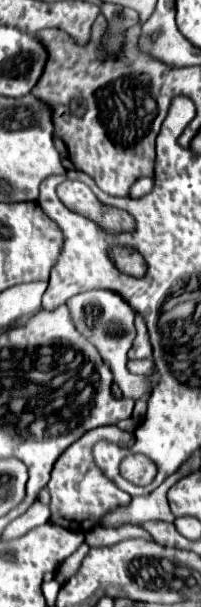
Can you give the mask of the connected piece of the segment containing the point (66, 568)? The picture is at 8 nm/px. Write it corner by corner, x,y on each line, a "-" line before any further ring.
84,542
60,565
54,577
60,585
65,584
65,582
67,582
78,571
82,560
88,554
89,550
90,547

